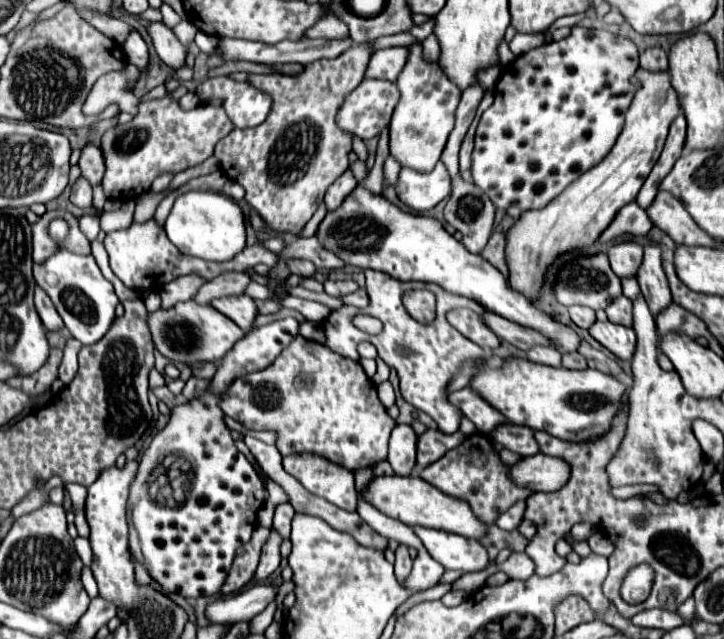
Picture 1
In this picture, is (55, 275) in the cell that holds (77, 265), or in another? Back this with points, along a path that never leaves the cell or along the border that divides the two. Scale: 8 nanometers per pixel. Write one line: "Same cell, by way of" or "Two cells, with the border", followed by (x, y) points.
Same cell, by way of (65, 265)

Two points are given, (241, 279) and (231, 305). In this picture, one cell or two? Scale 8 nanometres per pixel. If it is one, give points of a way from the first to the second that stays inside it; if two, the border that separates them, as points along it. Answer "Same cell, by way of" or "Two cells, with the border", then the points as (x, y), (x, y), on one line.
Two cells, with the border (210, 304), (210, 302), (214, 301), (216, 298), (244, 295)

